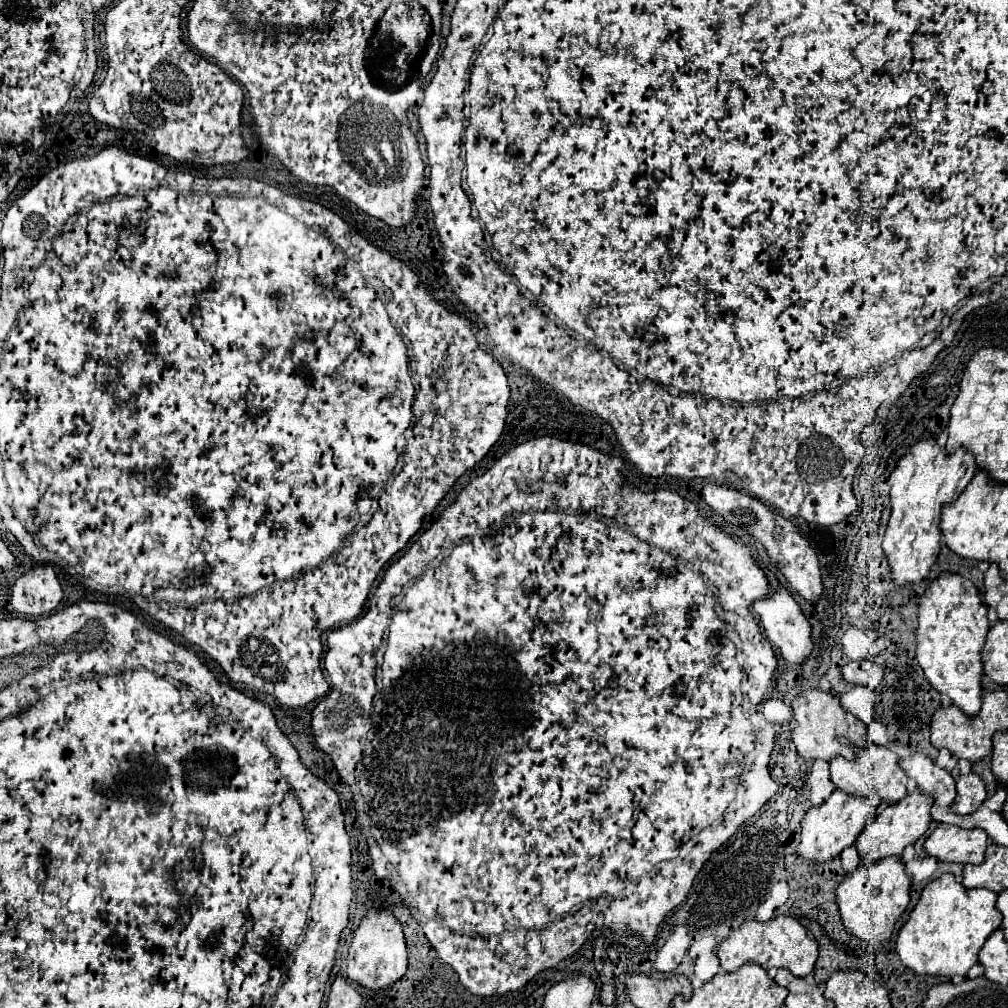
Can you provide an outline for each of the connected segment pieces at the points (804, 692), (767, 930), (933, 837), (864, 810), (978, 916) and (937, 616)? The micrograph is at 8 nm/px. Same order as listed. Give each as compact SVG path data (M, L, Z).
M802 688L800 694L792 702L792 708L794 708L794 720L796 720L796 728L792 730L792 740L796 744L798 754L806 760L814 760L814 758L832 760L834 756L844 756L848 760L854 758L852 748L842 746L836 740L838 736L846 736L856 746L864 746L864 742L866 742L866 738L864 738L866 724L860 718L856 718L854 714L850 714L848 710L844 710L840 704L840 696L834 692L826 692L826 690L818 690L818 688Z
M776 916L768 922L746 920L738 928L734 928L728 938L724 938L718 946L720 966L726 972L738 970L746 962L756 962L762 968L788 968L794 976L808 976L814 970L814 962L818 958L818 944L806 928L792 916Z
M938 824L936 830L926 838L926 854L944 862L974 864L984 862L988 836L984 830L964 830L960 826Z
M834 790L830 798L810 808L802 820L802 840L798 846L798 854L806 860L814 862L826 862L834 856L838 856L846 846L854 844L862 826L876 814L880 808L880 798L852 798L852 794L844 794L844 790Z
M942 874L930 882L922 890L914 910L908 914L908 920L898 930L896 952L902 964L916 974L964 976L978 962L978 952L986 938L1002 924L1002 916L996 910L996 898L998 894L992 890L964 888L954 874Z
M940 572L936 580L920 596L918 628L916 628L916 658L924 676L938 692L946 692L962 712L976 714L980 710L982 692L982 660L980 650L986 640L990 622L976 586L954 574Z

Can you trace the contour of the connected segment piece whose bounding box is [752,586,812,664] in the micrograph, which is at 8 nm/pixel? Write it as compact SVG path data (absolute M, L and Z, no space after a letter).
M778 586L770 594L770 598L756 600L752 604L752 608L760 616L760 622L762 622L762 628L764 628L766 638L770 640L770 644L774 644L780 650L782 658L788 660L790 664L802 664L804 658L812 652L812 644L810 644L810 622L802 614L802 610L800 610L798 602L794 600L794 596L784 586Z

